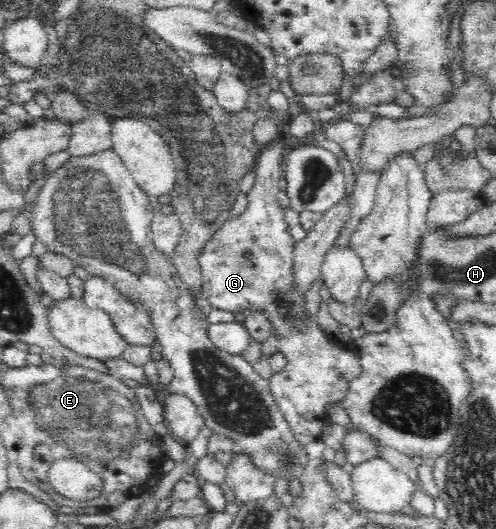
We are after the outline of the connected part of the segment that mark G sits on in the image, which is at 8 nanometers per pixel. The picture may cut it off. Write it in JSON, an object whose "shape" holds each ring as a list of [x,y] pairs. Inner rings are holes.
{"shape":[[[281,136],[280,139],[262,145],[258,155],[256,167],[256,180],[253,189],[247,193],[249,205],[240,217],[231,217],[223,226],[212,235],[211,240],[204,243],[197,261],[202,272],[200,297],[206,301],[210,309],[217,307],[233,314],[249,309],[252,312],[263,312],[265,318],[271,322],[271,334],[279,335],[278,351],[283,353],[287,364],[278,373],[273,373],[270,378],[270,390],[274,394],[286,420],[290,422],[295,437],[308,445],[315,439],[320,439],[323,427],[327,427],[329,414],[327,405],[335,405],[346,399],[350,383],[361,375],[362,364],[355,349],[339,347],[329,341],[317,320],[307,317],[305,313],[305,293],[299,291],[298,279],[295,278],[295,239],[291,236],[290,226],[285,223],[285,210],[279,205],[279,180],[283,176],[283,162],[290,144]]]}

